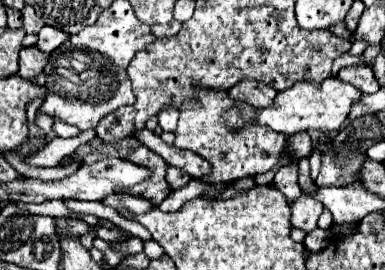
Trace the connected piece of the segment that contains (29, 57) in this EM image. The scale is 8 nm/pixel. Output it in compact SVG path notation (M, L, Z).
M36 46L22 48L20 50L20 70L18 70L18 74L24 80L30 80L30 82L44 86L44 66L46 66L46 62L48 62L48 54L40 52Z

